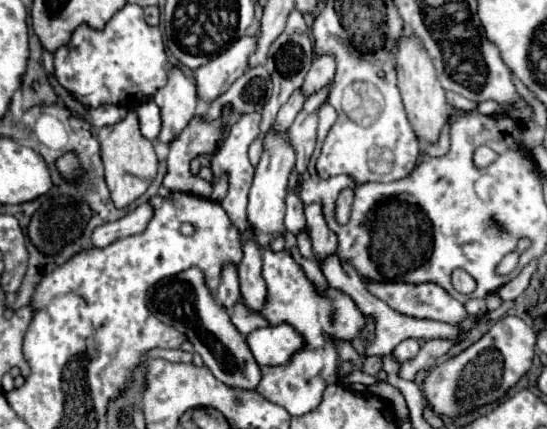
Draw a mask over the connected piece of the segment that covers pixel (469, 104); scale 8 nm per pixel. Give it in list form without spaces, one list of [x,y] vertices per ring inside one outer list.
[[[447,91],[447,103],[449,103],[451,107],[455,107],[455,109],[465,109],[465,111],[469,111],[469,109],[475,109],[475,107],[477,107],[477,103],[475,103],[475,101],[463,99],[459,93],[451,93],[451,91]]]

